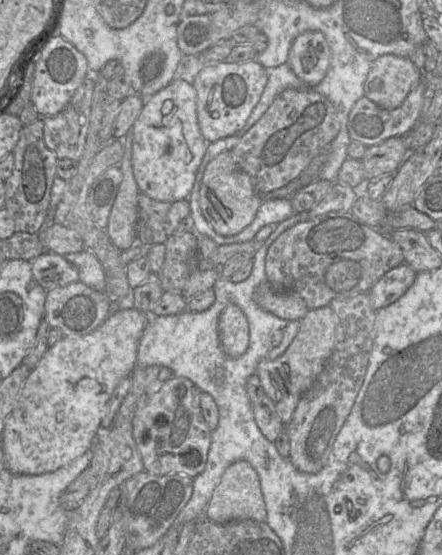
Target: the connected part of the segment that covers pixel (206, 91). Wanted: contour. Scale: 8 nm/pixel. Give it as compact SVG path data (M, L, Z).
M224 60L205 65L196 75L197 117L201 132L208 142L232 136L242 130L259 102L268 82L268 70L256 60Z

